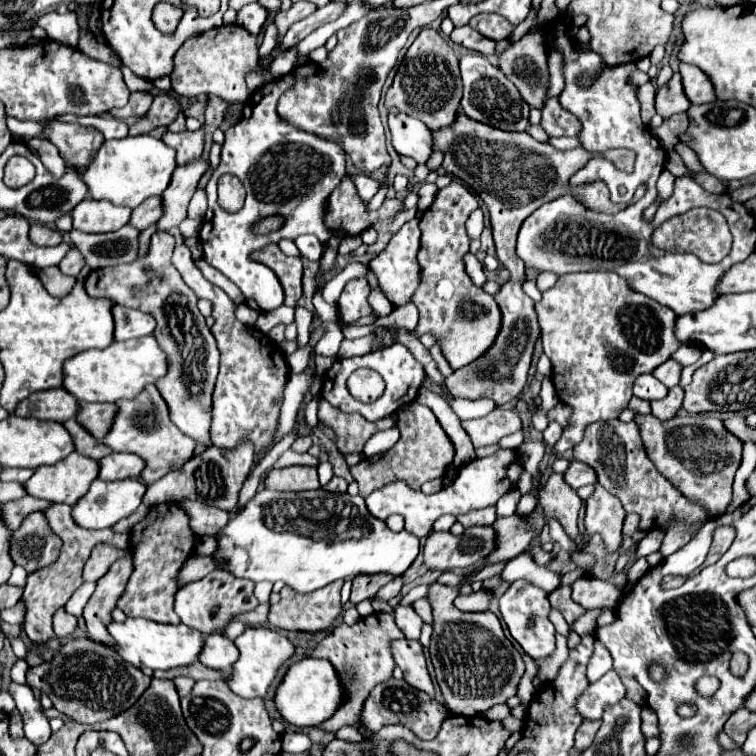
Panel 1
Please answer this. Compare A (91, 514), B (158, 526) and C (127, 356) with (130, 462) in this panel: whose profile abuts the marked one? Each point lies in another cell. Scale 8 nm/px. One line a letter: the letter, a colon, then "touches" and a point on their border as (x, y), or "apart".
A: touches (118, 479)
B: apart
C: apart

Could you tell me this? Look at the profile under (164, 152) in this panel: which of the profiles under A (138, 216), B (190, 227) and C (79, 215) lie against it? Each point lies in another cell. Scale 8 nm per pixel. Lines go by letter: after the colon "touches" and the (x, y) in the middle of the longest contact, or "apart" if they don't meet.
A: touches (144, 201)
B: apart
C: touches (110, 202)

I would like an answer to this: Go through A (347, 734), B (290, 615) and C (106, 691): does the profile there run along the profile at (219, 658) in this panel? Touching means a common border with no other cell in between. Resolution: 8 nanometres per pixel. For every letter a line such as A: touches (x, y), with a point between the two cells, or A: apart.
A: apart
B: apart
C: apart

